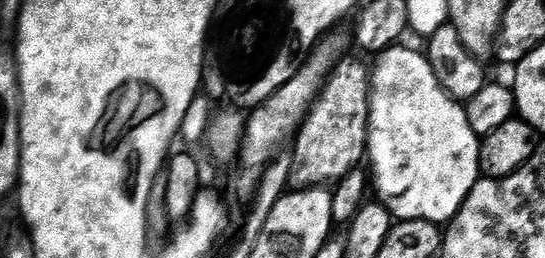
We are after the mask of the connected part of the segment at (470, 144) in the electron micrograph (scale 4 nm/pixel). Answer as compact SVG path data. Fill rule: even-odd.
M394 46L388 48L387 51L380 53L376 57L377 65L371 68L371 91L369 93L369 146L367 149L368 163L373 163L373 176L371 172L371 184L377 188L376 199L389 209L390 216L394 221L402 220L426 220L438 226L445 226L452 222L461 212L466 198L471 194L471 190L476 186L481 176L481 140L475 134L475 130L471 130L471 122L467 122L467 114L464 107L452 96L448 96L443 90L443 86L439 82L439 78L435 78L435 70L429 64L428 55L416 52L413 48L401 48L402 46Z

